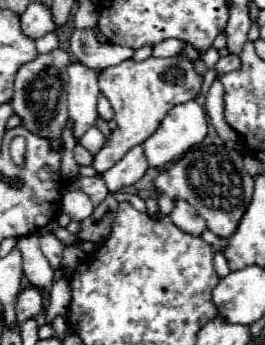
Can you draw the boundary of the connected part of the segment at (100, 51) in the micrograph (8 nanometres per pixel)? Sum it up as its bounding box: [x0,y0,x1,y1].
[71,29,135,69]

